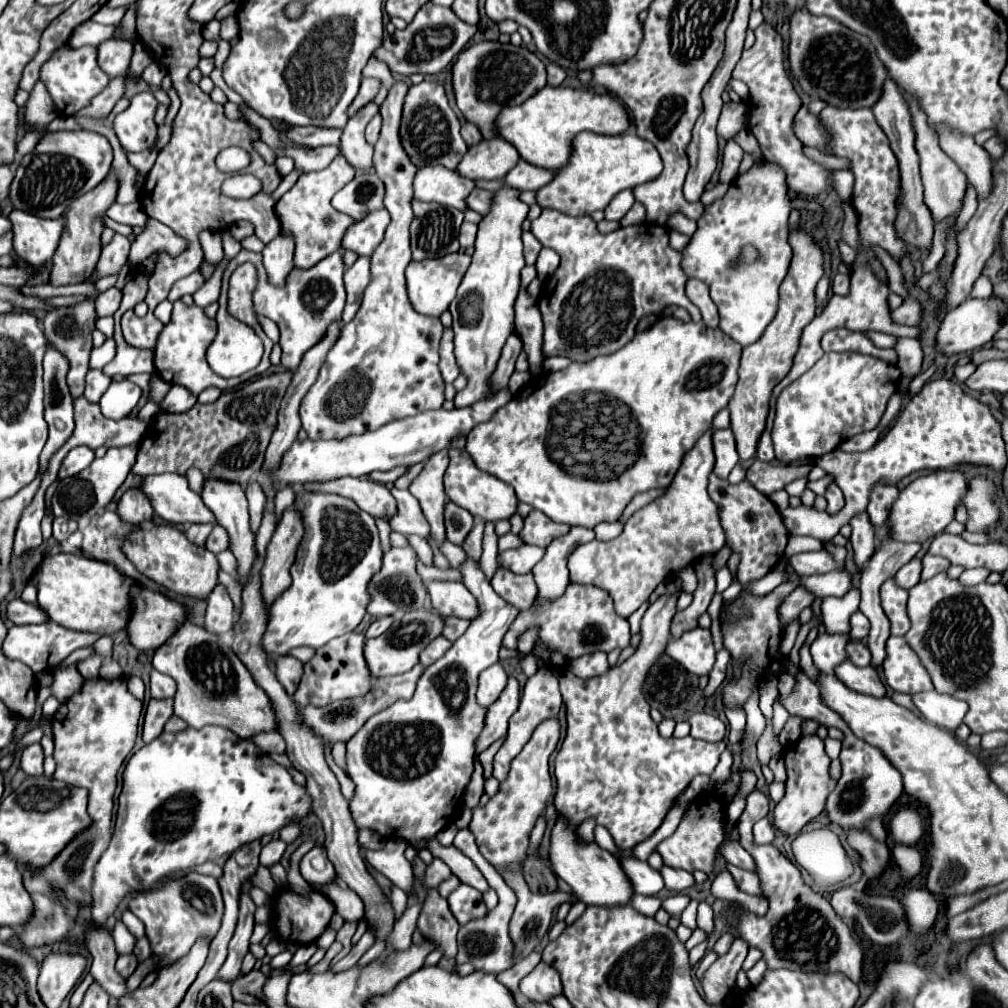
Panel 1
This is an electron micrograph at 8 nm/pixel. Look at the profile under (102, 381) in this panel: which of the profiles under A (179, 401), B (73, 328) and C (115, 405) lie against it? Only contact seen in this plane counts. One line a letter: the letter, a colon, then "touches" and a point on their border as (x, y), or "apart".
A: apart
B: touches (84, 380)
C: touches (105, 391)

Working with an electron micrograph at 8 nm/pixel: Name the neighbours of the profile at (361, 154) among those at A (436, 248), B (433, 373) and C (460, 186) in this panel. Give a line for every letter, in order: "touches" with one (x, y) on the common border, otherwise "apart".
A: apart
B: touches (372, 156)
C: apart

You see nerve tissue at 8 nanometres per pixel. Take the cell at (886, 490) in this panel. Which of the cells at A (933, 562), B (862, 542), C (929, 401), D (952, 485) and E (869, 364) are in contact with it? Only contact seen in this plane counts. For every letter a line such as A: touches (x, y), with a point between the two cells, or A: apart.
A: apart
B: touches (870, 520)
C: touches (871, 489)
D: touches (890, 508)
E: apart

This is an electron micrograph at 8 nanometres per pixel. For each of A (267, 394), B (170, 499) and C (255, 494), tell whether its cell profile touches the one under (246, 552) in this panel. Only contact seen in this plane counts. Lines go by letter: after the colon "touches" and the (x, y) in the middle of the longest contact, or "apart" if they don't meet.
A: touches (226, 481)
B: touches (207, 508)
C: touches (248, 511)

